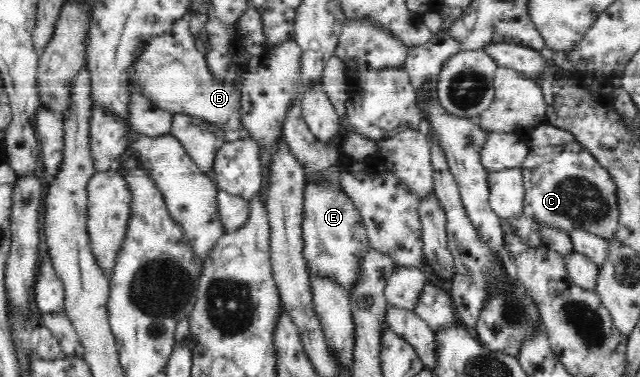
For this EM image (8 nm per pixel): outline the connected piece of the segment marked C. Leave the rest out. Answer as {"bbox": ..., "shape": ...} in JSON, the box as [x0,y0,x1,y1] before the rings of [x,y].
{"bbox":[521,143,621,241],"shape":[[[580,143],[570,146],[534,146],[526,156],[521,168],[523,174],[523,215],[530,216],[544,227],[572,234],[582,231],[598,239],[612,241],[619,232],[621,220],[621,193],[610,169]]]}

